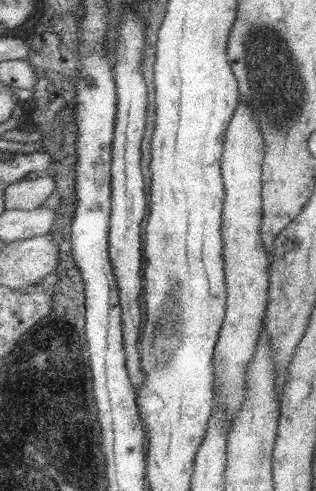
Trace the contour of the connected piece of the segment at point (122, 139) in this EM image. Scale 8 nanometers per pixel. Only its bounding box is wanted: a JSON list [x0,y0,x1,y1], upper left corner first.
[109,16,148,390]

